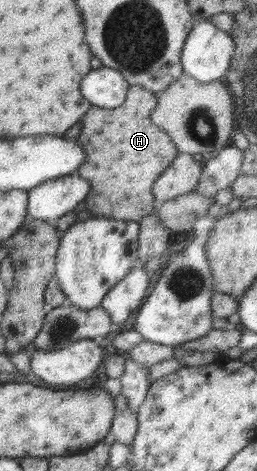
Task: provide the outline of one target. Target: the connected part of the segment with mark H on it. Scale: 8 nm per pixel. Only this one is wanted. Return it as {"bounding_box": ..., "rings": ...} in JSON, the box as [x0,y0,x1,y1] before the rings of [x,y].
{"bounding_box":[77,86,179,222],"rings":[[[130,86],[120,107],[114,109],[92,107],[82,117],[82,131],[78,143],[86,151],[86,159],[78,167],[77,172],[82,175],[82,179],[88,179],[92,185],[84,203],[86,203],[86,210],[90,210],[95,217],[139,222],[156,209],[157,203],[152,191],[153,183],[172,163],[172,160],[176,159],[179,151],[171,137],[151,122],[150,116],[157,104],[155,94],[142,86]]]}

